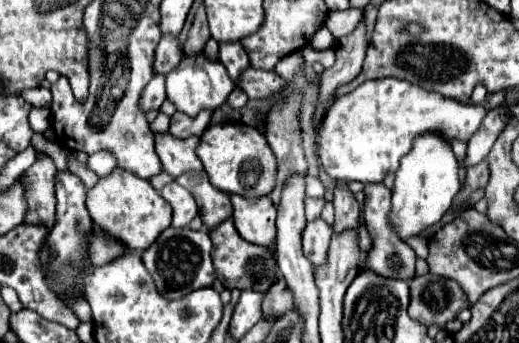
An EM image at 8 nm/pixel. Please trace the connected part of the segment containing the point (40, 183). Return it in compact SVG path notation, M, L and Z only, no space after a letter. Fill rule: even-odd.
M42 155L30 169L26 169L20 175L28 207L24 223L44 223L44 227L48 227L48 233L52 231L56 221L57 199L54 197L54 175L56 167L48 155Z

